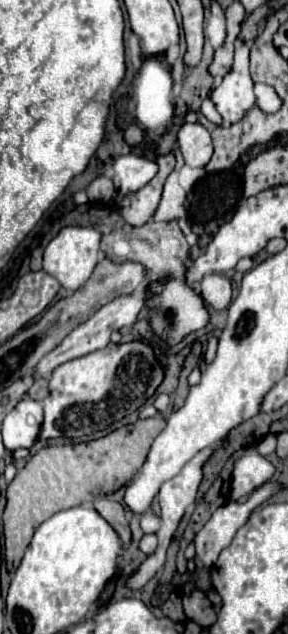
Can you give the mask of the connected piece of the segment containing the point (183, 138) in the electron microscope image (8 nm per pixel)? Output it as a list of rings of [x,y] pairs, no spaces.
[[[183,124],[177,138],[187,166],[205,168],[209,164],[213,156],[213,142],[201,124]]]

